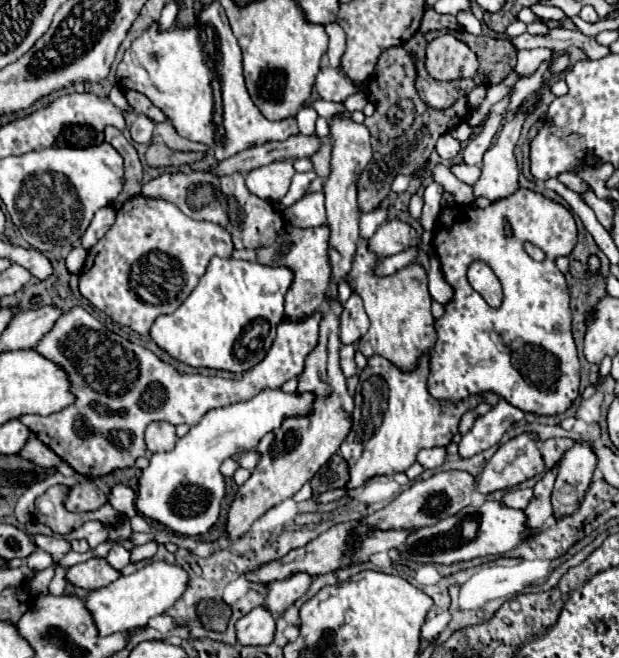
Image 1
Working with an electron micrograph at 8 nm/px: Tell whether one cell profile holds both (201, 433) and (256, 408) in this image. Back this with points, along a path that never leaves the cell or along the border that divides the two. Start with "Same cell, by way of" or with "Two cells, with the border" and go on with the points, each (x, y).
Same cell, by way of (228, 418)

